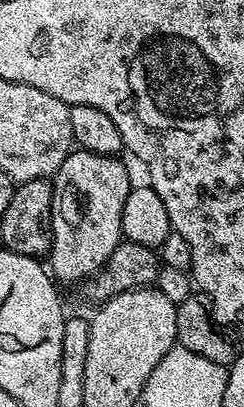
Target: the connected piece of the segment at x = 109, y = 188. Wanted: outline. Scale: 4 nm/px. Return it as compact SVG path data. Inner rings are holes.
M75 148L66 157L64 163L60 163L57 173L52 178L54 194L52 195L52 231L54 243L50 246L48 254L48 269L59 282L78 281L89 279L106 264L106 260L112 255L112 251L123 240L122 236L122 212L124 203L128 199L132 188L130 173L118 162L117 156L105 157L89 153L87 149ZM70 185L82 204L82 209L70 209Z

